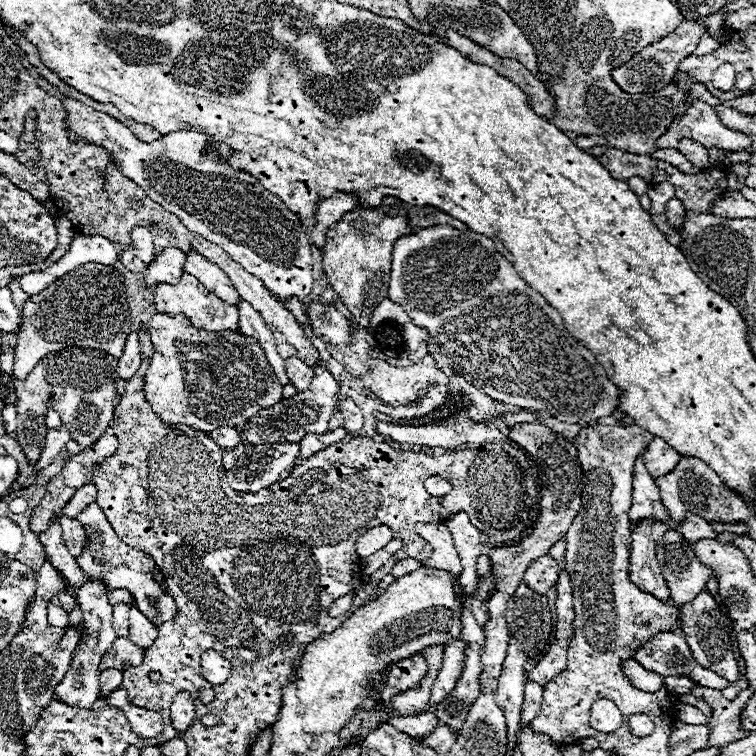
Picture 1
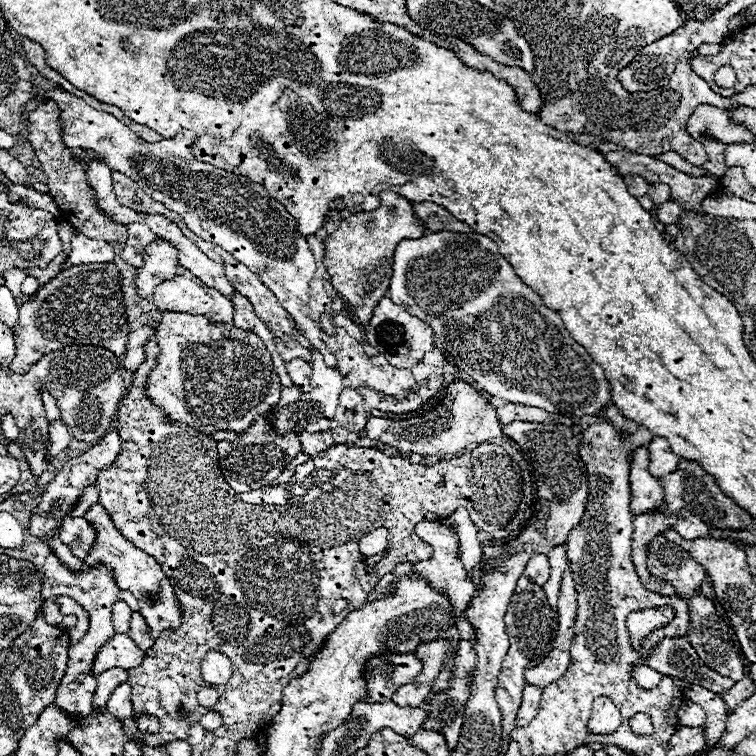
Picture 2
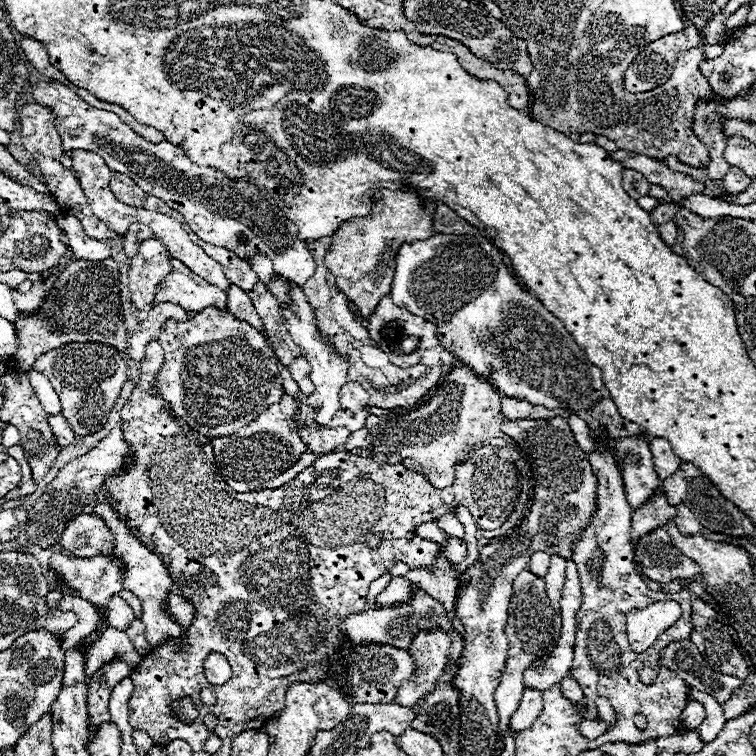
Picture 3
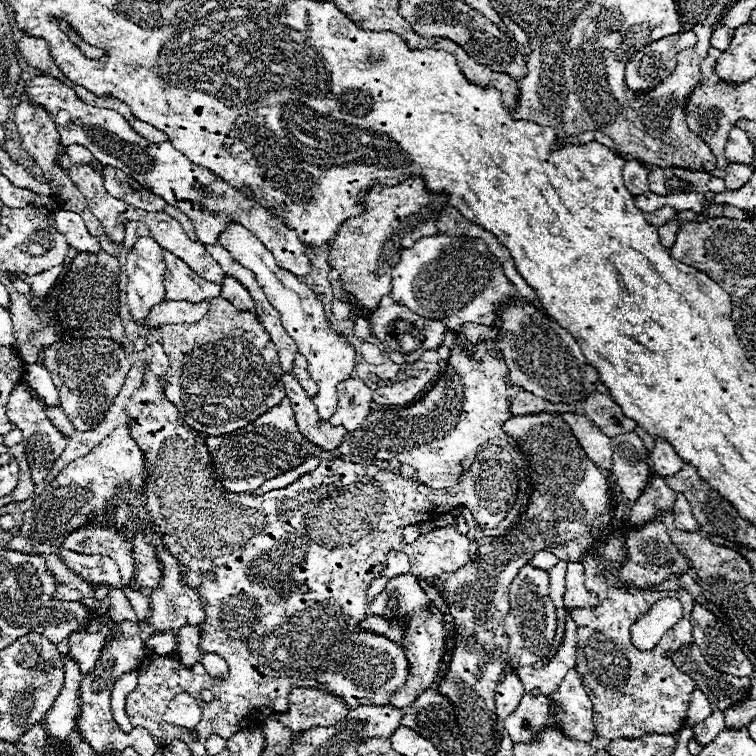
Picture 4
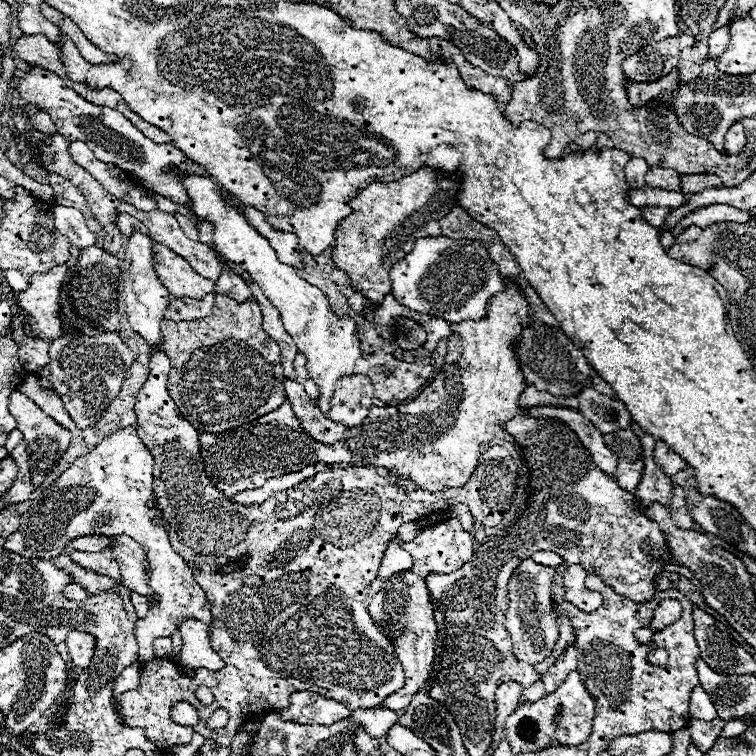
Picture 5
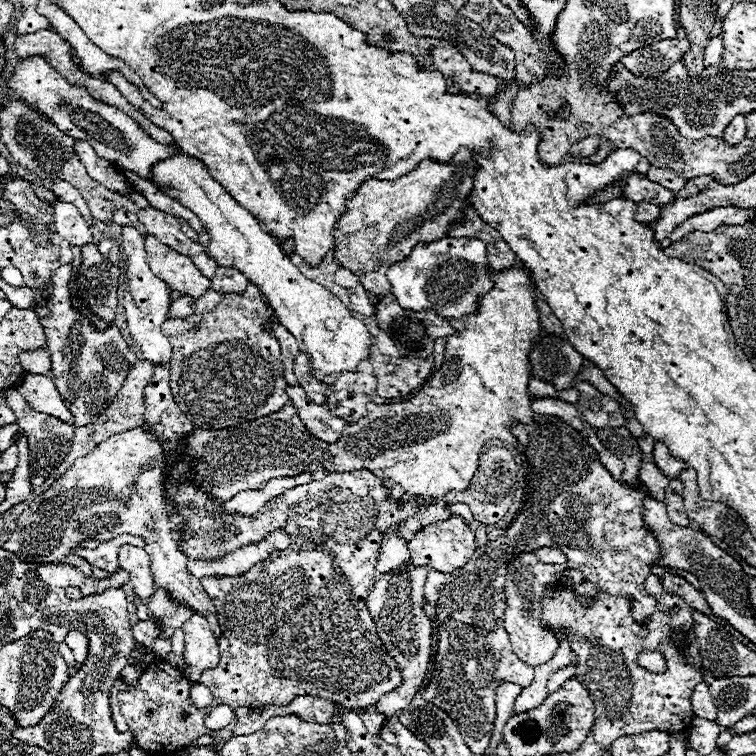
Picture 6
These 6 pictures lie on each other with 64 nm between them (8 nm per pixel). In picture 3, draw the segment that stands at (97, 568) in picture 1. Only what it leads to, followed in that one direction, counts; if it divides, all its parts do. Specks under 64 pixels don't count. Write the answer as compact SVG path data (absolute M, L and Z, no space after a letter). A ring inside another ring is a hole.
M98 502L92 512L98 514L98 516L102 516L106 520L106 524L110 526L110 530L114 530L114 536L116 536L116 550L114 550L114 554L120 556L124 560L124 564L126 564L126 572L124 572L124 578L122 578L122 588L134 592L142 600L142 606L144 606L142 622L146 626L146 638L152 644L152 648L156 648L156 646L160 646L160 644L164 644L164 642L168 642L172 638L178 638L180 632L182 632L182 628L174 620L170 620L170 616L164 612L166 594L170 592L170 586L172 586L164 560L160 560L160 556L156 552L148 550L136 538L136 534L132 534L132 530L120 518L118 510L114 510L110 504ZM170 592L166 610L180 626L190 626L194 622L194 614L196 614L194 604L190 600L186 600L182 594L172 594Z

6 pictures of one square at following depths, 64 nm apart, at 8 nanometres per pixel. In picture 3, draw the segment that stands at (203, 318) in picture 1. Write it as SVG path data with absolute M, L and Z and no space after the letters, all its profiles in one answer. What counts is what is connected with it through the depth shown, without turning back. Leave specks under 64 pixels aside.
M170 258L172 272L158 288L156 302L178 302L184 310L200 312L208 306L226 308L226 292L208 284L194 272L190 272L180 260Z

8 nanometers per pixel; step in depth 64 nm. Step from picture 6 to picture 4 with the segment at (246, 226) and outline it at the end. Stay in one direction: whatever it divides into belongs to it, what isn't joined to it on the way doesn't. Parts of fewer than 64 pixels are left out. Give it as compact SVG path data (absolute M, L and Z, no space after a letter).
M238 222L230 224L218 236L218 244L224 246L234 260L238 260L242 266L250 268L256 274L256 280L264 288L264 294L270 298L272 306L280 312L286 332L294 338L298 350L306 356L310 378L318 384L318 396L314 398L314 402L316 402L318 412L322 414L322 418L330 420L330 416L336 412L336 402L338 402L336 386L338 386L338 382L350 378L350 374L354 370L354 362L356 362L354 346L348 342L348 338L344 334L338 336L334 332L334 328L330 326L330 322L326 318L324 306L318 300L318 296L314 294L314 290L310 290L290 270L280 268L276 264L272 252L250 230L246 230L242 224L238 224Z

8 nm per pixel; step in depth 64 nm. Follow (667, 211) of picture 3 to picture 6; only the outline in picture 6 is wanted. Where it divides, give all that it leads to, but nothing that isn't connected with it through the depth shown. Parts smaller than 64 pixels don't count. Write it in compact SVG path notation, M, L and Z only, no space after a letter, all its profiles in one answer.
M638 202L636 204L636 212L634 212L634 220L638 222L654 222L654 218L658 218L660 208L648 202Z

